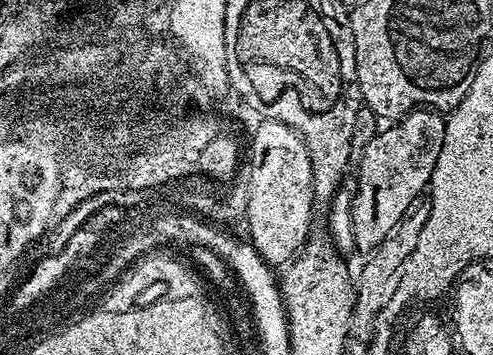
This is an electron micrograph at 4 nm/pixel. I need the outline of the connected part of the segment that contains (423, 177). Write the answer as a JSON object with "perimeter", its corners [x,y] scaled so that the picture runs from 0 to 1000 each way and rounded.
{"perimeter":[[[850,304],[830,315],[813,338],[777,358],[738,411],[732,439],[724,442],[726,521],[716,521],[710,569],[714,575],[714,659],[718,696],[734,715],[748,715],[779,670],[787,670],[787,648],[819,614],[819,592],[836,572],[836,558],[858,549],[866,538],[876,490],[884,479],[884,445],[892,445],[892,411],[901,411],[905,375],[905,327],[870,304]]]}

